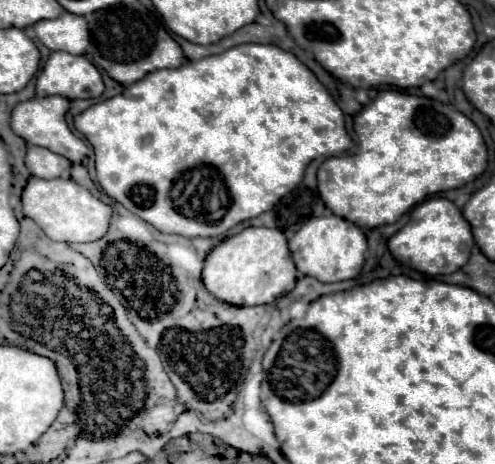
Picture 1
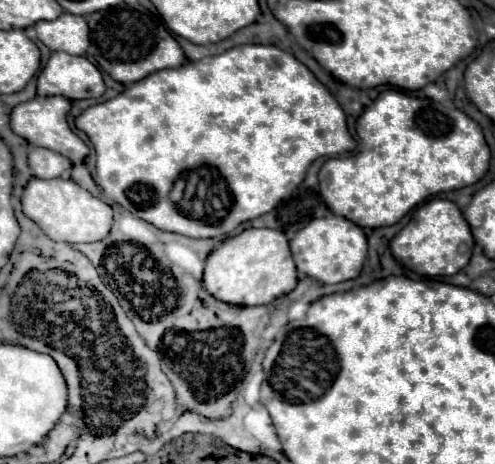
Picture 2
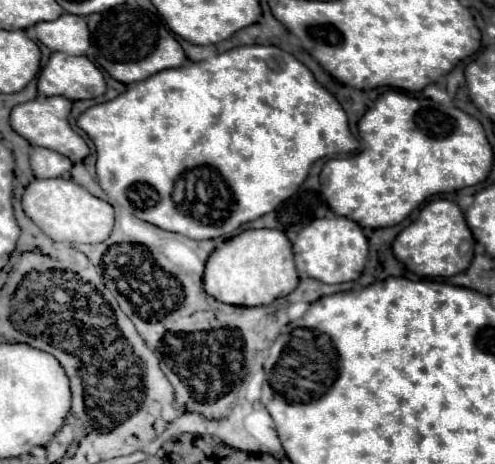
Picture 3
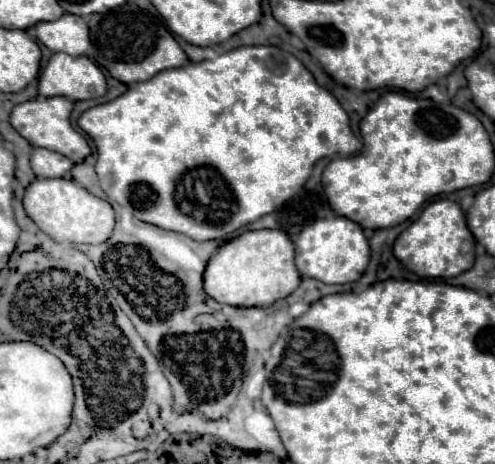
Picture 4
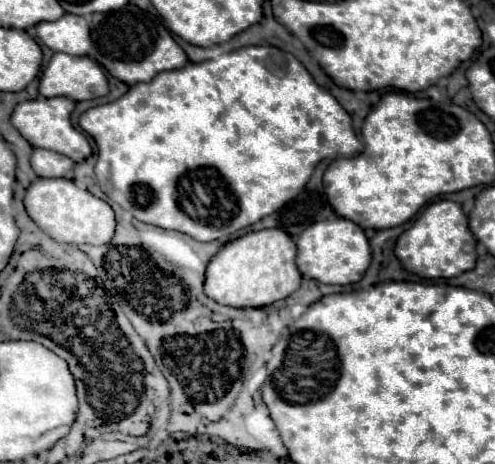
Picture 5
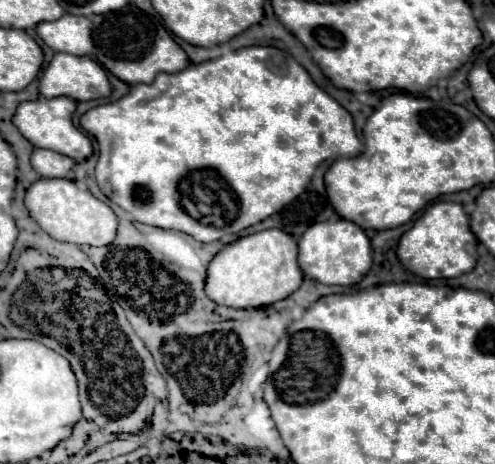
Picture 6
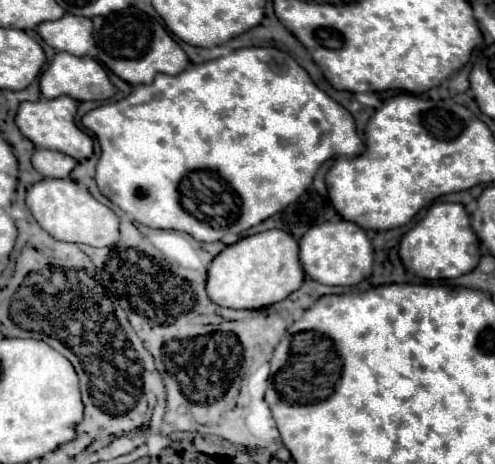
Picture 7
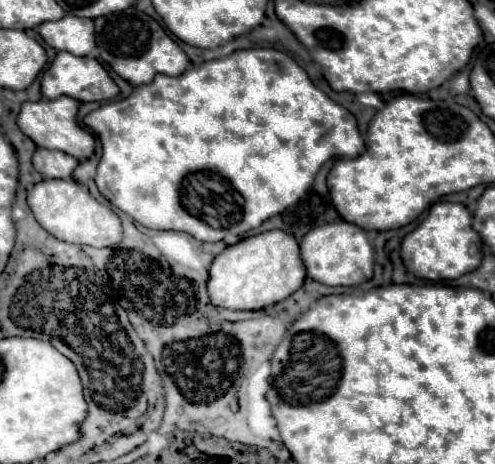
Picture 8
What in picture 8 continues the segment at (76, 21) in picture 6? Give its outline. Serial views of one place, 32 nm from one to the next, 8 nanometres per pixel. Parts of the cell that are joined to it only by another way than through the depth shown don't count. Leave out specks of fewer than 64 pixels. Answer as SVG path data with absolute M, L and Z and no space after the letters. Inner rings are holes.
M66 14L56 22L40 24L40 36L54 50L66 50L74 56L88 56L94 46L94 20Z

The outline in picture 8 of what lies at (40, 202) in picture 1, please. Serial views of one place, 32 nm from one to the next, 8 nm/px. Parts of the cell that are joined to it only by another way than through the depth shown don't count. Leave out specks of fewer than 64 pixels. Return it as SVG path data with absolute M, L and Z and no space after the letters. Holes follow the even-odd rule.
M42 180L34 184L34 188L28 192L28 206L36 222L62 242L106 248L116 246L122 240L120 218L108 206L94 200L86 186L74 180Z

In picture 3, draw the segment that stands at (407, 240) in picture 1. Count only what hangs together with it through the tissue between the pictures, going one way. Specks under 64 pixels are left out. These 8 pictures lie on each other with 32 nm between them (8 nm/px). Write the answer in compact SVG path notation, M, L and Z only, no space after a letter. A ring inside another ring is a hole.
M432 200L420 210L418 218L396 236L392 252L410 272L422 278L450 278L470 266L474 258L474 238L456 202Z

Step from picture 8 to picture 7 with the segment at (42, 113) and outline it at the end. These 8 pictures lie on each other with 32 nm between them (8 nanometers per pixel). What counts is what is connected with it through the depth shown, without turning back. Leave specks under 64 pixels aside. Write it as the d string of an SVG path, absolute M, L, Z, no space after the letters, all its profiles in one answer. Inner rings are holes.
M60 96L54 100L48 98L40 98L36 102L22 102L18 108L18 116L16 116L16 126L20 128L20 132L34 142L36 148L48 148L48 150L58 150L64 152L72 158L76 158L78 162L84 158L92 156L92 148L94 142L92 138L80 130L74 122L74 114L76 114L78 102L72 100L70 96Z

